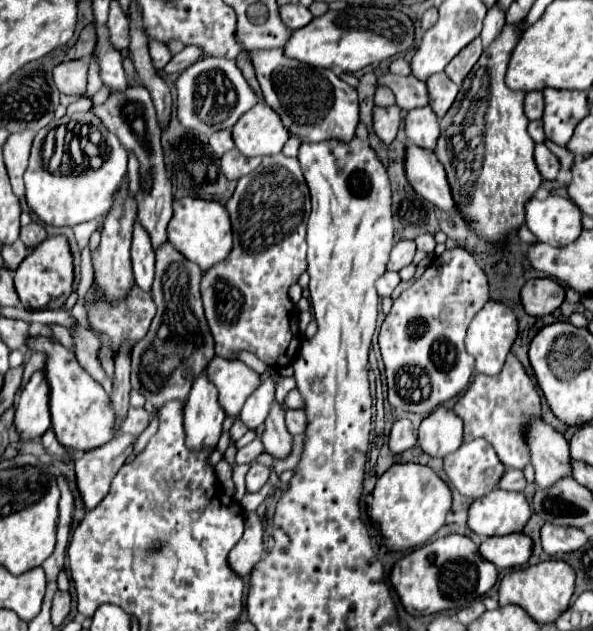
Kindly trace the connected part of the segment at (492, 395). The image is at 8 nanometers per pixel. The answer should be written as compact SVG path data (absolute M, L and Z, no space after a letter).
M508 354L504 368L496 376L476 374L470 388L454 404L454 412L464 422L464 442L474 438L484 438L494 446L500 462L506 468L518 468L518 470L526 468L526 464L530 462L528 446L524 446L518 434L520 430L524 430L524 422L528 414L540 414L540 396L534 382L518 362L518 358Z

